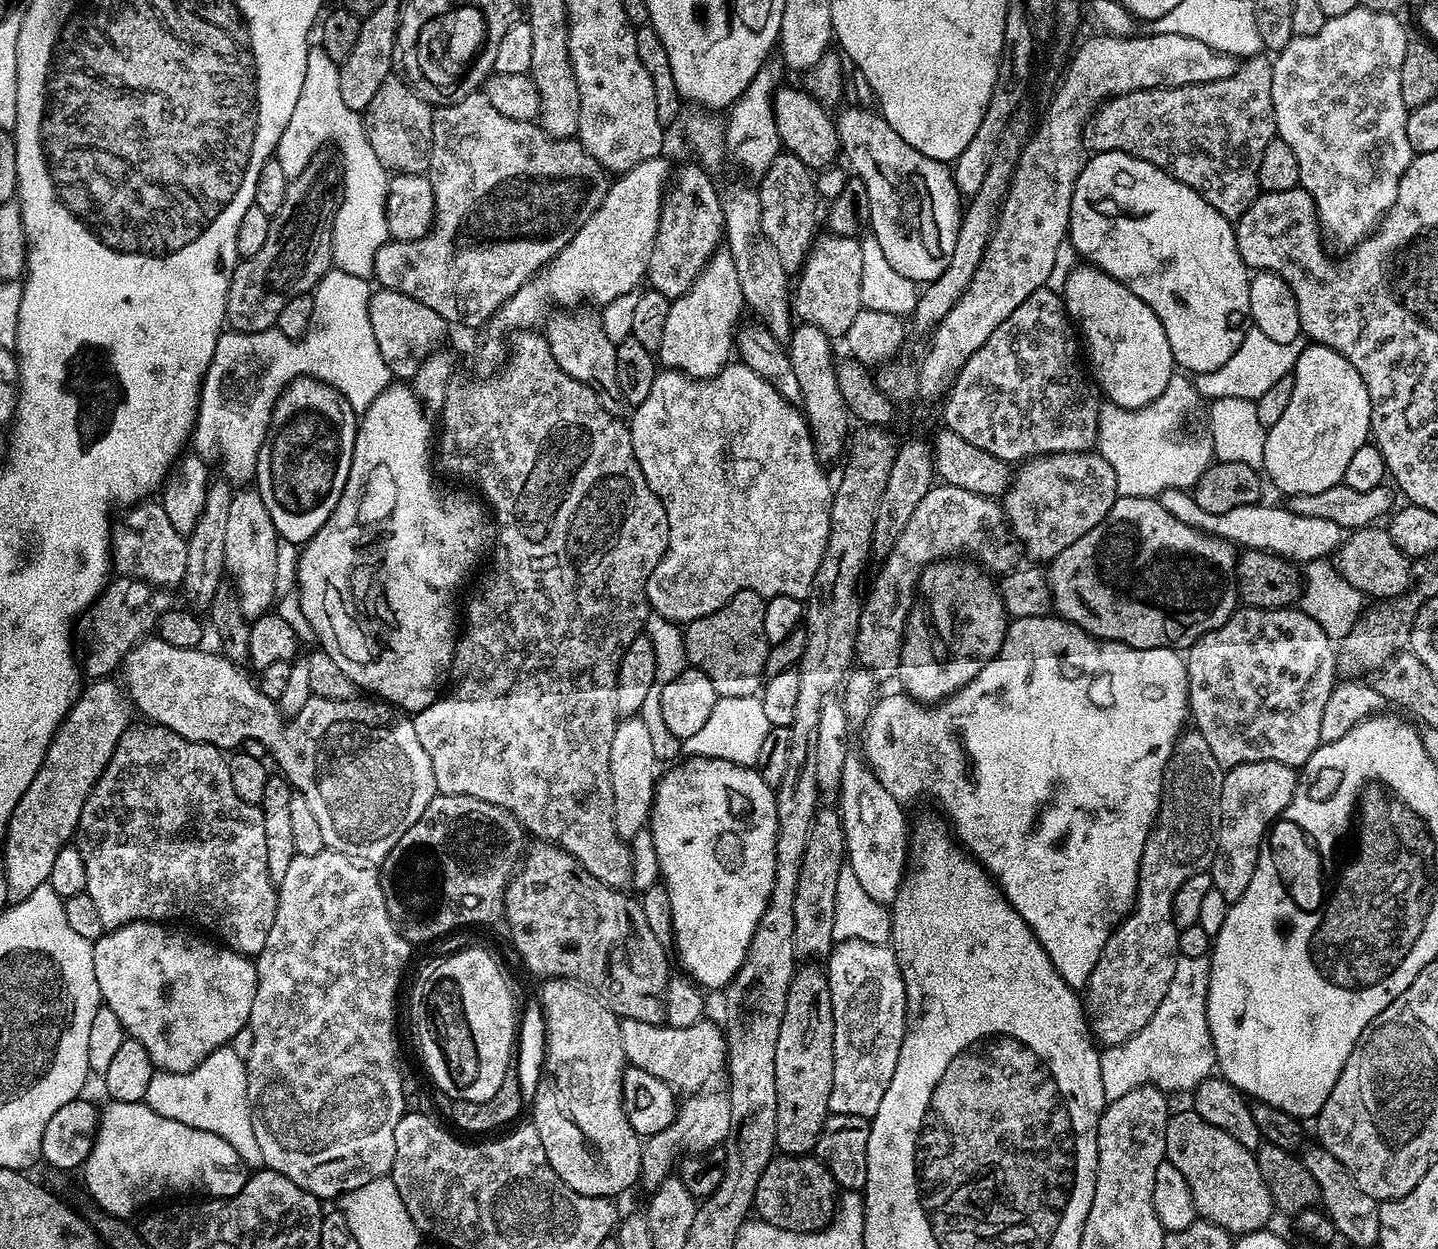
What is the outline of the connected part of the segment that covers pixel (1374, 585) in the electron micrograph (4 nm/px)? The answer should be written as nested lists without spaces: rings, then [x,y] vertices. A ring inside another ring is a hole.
[[[1369,526],[1355,529],[1348,539],[1340,546],[1336,554],[1336,565],[1343,577],[1359,592],[1374,600],[1393,600],[1398,596],[1405,595],[1412,586],[1413,563],[1404,552],[1398,550],[1393,539],[1390,538],[1387,529],[1380,526]]]

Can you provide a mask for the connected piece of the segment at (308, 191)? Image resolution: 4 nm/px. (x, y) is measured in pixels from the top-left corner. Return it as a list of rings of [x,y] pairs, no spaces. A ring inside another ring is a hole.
[[[317,158],[311,160],[302,170],[302,174],[291,177],[288,197],[277,216],[271,217],[270,234],[266,234],[266,243],[258,254],[243,257],[237,263],[232,281],[228,287],[226,298],[226,324],[234,332],[266,331],[275,325],[278,314],[282,314],[282,306],[290,302],[295,296],[308,294],[315,289],[316,283],[333,267],[332,262],[332,223],[336,217],[338,203],[337,191],[342,176],[328,160]]]

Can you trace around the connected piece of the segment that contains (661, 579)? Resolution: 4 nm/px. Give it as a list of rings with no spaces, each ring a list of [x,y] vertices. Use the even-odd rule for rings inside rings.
[[[729,362],[717,374],[708,380],[693,380],[680,372],[671,370],[657,371],[654,386],[650,386],[650,394],[635,405],[636,412],[630,419],[632,429],[632,445],[638,458],[638,466],[642,466],[642,474],[646,474],[646,482],[654,494],[662,502],[668,519],[668,551],[654,566],[648,579],[648,606],[655,615],[675,620],[681,626],[687,626],[692,620],[702,618],[706,614],[714,614],[734,594],[742,590],[754,590],[762,597],[789,596],[804,602],[814,582],[814,574],[822,566],[822,558],[826,554],[826,544],[830,538],[830,510],[832,509],[833,481],[828,481],[824,473],[825,465],[816,456],[812,432],[808,421],[804,419],[803,411],[797,405],[791,404],[762,374],[754,374],[750,366],[739,362]]]

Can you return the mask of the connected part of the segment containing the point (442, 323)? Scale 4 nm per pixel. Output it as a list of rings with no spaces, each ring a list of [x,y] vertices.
[[[377,287],[372,293],[368,309],[374,339],[378,341],[378,350],[382,350],[382,362],[386,362],[389,373],[400,382],[411,381],[411,376],[423,366],[432,348],[439,349],[444,335],[450,331],[448,321],[438,313],[398,290]]]

